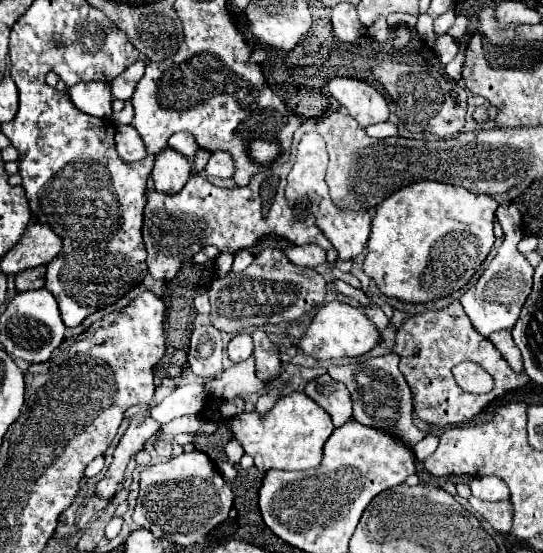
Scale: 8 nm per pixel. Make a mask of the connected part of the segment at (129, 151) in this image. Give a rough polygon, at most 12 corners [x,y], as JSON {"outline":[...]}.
{"outline":[[131,125],[117,129],[115,149],[127,163],[145,157],[145,145]]}

